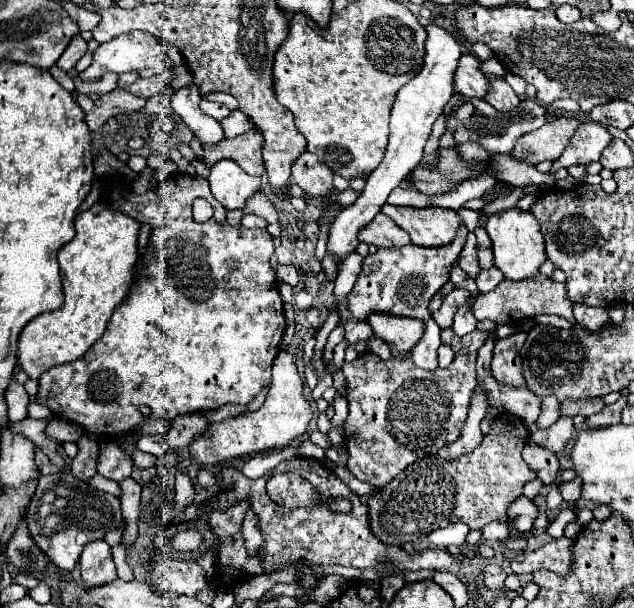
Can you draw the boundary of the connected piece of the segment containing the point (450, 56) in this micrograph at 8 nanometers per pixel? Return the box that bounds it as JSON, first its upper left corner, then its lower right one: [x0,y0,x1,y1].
[326,22,462,266]

